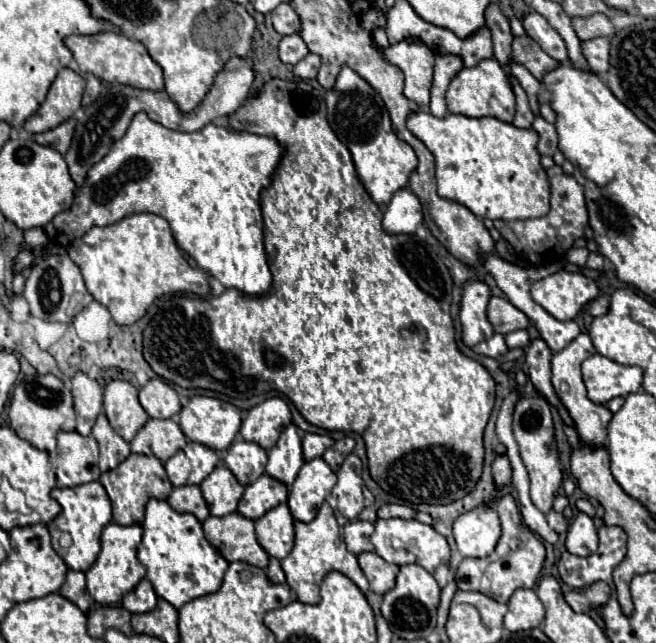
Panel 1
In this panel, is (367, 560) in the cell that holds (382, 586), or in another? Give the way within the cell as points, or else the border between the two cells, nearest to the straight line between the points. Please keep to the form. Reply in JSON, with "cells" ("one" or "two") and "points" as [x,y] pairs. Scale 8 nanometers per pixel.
{"cells":"one","points":[[381,582]]}

